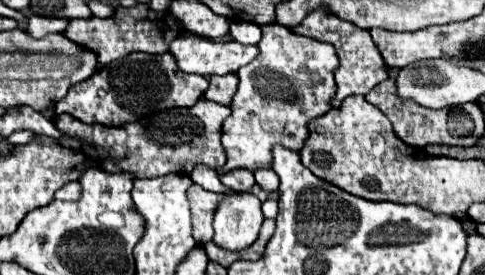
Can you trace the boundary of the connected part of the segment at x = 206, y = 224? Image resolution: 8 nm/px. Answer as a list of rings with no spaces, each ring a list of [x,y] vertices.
[[[199,185],[189,187],[187,191],[189,203],[191,203],[191,221],[193,221],[193,237],[199,245],[205,245],[213,239],[213,217],[215,207],[227,197],[225,193],[213,193],[205,191]]]

